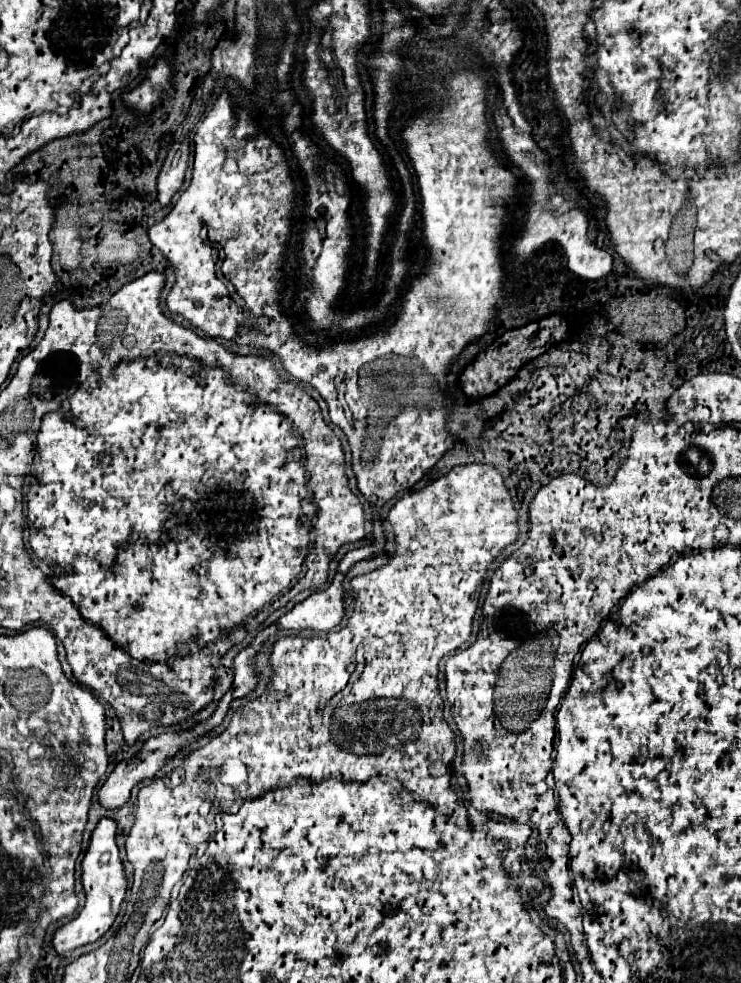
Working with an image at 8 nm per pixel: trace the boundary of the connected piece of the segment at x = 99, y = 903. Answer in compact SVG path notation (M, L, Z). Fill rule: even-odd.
M101 818L101 822L97 824L97 828L91 834L91 842L89 842L87 854L83 858L83 888L87 894L87 902L75 920L71 920L69 924L61 926L55 932L53 948L59 954L65 954L73 948L95 942L111 928L113 920L119 914L119 908L121 908L121 902L125 896L125 888L127 888L127 876L125 876L123 862L119 858L119 848L115 844L115 830L117 830L117 822L113 818ZM103 854L109 854L109 862L105 862L105 864L101 862Z

